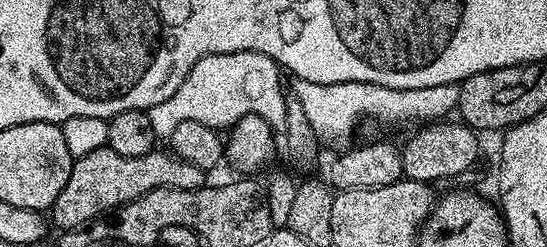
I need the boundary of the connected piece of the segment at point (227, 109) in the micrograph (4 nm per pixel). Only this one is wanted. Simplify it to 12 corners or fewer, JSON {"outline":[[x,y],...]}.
{"outline":[[204,56],[155,105],[167,139],[187,120],[224,131],[254,114],[286,127],[277,62]]}

